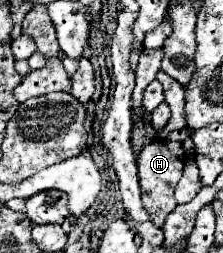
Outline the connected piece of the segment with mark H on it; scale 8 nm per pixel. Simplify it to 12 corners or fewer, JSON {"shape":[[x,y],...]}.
{"shape":[[155,139],[139,153],[143,209],[157,227],[177,205],[181,143]]}

